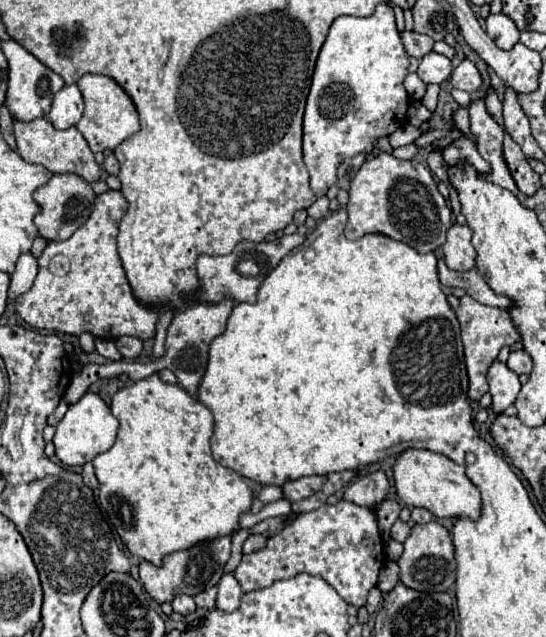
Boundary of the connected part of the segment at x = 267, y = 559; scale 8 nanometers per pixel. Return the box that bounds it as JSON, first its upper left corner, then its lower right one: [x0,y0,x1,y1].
[234,500,384,608]

